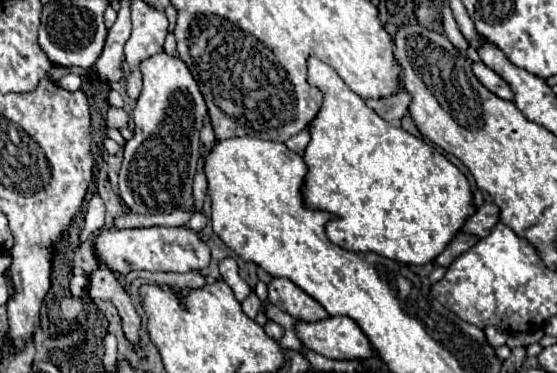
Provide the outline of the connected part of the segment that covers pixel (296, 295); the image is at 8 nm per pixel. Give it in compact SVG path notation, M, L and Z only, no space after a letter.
M274 277L268 283L268 301L276 309L280 309L300 321L322 321L328 317L324 307L318 301L314 301L310 295L306 295L290 279Z

